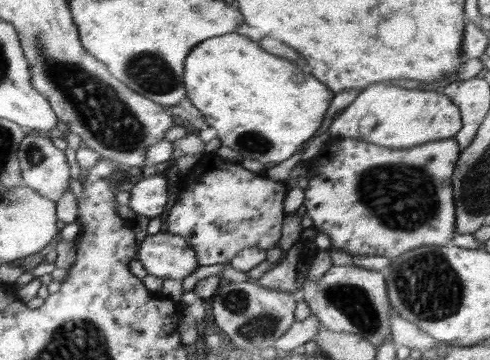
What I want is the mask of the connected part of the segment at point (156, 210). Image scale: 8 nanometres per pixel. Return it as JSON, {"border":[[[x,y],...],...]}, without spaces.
{"border":[[[160,173],[139,180],[139,182],[137,182],[137,184],[131,188],[131,198],[129,198],[128,206],[131,207],[137,215],[143,215],[149,217],[150,219],[155,218],[156,216],[160,216],[161,213],[165,210],[167,202],[169,202],[169,188],[167,187],[169,183],[170,176],[163,176]]]}

